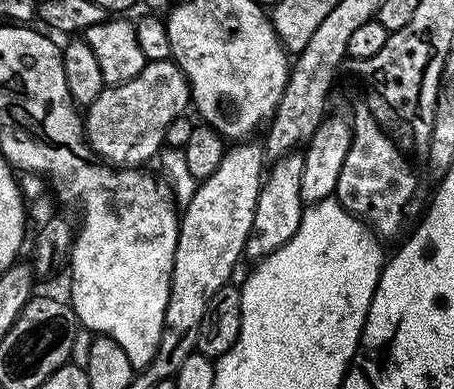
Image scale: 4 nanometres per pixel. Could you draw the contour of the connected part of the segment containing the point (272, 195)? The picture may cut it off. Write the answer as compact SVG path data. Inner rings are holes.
M293 150L287 156L281 156L275 161L276 164L267 169L266 175L260 185L258 194L258 206L254 210L254 222L250 226L250 234L246 238L244 256L259 262L274 254L298 230L298 226L304 217L306 207L302 198L302 174L304 173L303 151Z

